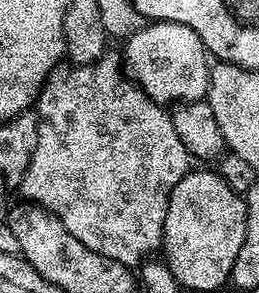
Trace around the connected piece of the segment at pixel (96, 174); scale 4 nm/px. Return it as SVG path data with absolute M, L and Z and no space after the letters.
M104 54L91 64L60 66L49 73L39 91L37 115L37 144L21 181L22 199L52 212L81 246L105 258L137 266L149 252L158 253L173 186L187 176L193 164L173 130L171 112L154 104L129 79L118 55Z

